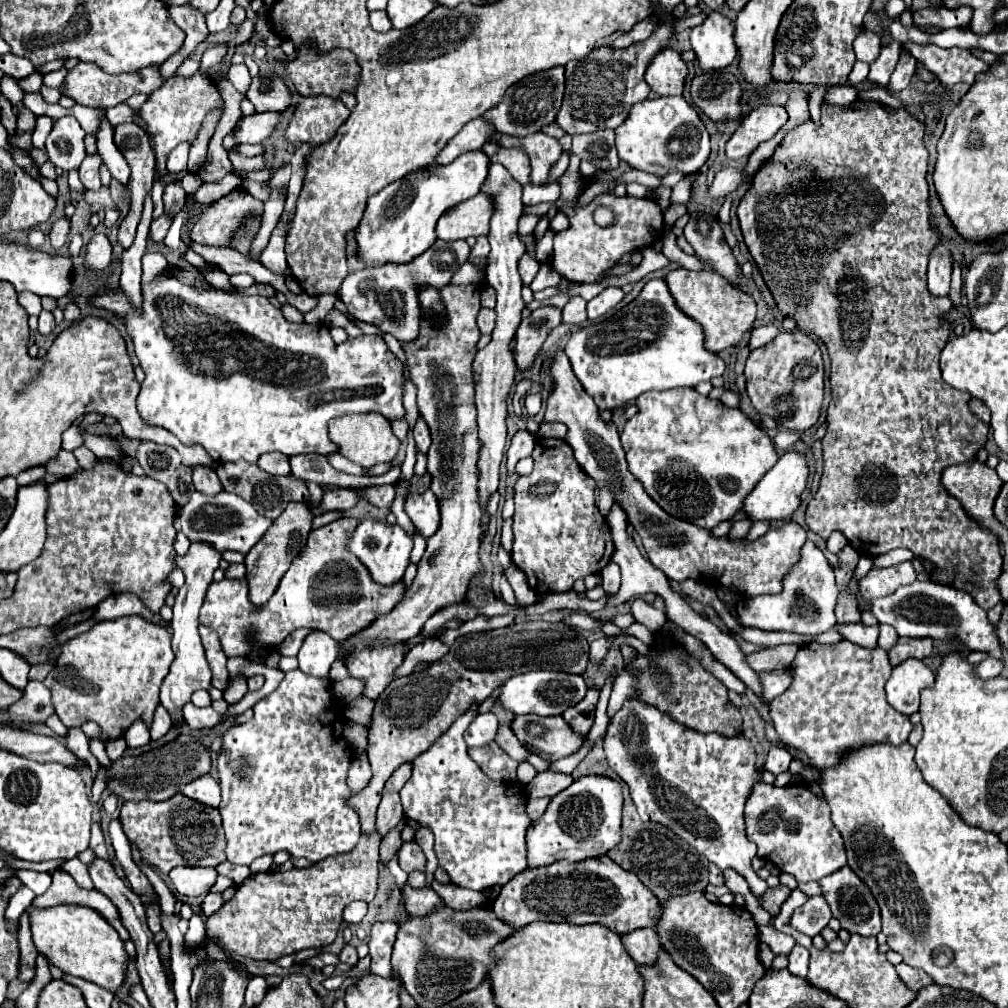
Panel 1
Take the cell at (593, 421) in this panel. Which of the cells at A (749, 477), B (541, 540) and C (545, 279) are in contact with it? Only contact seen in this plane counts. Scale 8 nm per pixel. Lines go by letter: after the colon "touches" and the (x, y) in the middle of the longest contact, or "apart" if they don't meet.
A: touches (650, 496)
B: touches (580, 465)
C: apart

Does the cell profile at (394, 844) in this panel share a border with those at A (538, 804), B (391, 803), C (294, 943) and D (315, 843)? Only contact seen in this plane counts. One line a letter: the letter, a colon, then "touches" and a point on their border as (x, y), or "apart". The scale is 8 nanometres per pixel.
A: apart
B: touches (392, 827)
C: touches (379, 847)
D: apart

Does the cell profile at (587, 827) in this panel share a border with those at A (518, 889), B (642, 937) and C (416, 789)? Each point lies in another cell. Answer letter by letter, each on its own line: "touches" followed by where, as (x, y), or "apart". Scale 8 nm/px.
A: touches (567, 860)
B: apart
C: touches (526, 844)

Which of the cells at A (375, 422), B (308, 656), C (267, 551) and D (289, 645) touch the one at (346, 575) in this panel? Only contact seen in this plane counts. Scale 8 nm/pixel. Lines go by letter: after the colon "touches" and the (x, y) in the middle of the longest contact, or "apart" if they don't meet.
A: apart
B: touches (327, 634)
C: touches (280, 578)
D: touches (293, 631)

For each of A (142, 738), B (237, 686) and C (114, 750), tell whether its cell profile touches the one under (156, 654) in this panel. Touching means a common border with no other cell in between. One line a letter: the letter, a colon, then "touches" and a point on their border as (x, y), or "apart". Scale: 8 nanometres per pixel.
A: touches (134, 721)
B: apart
C: touches (114, 738)

